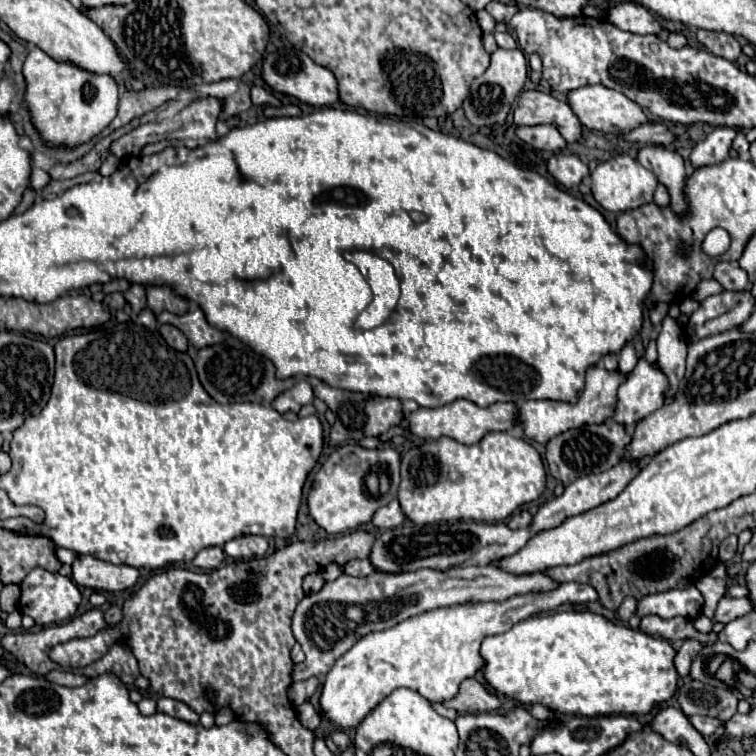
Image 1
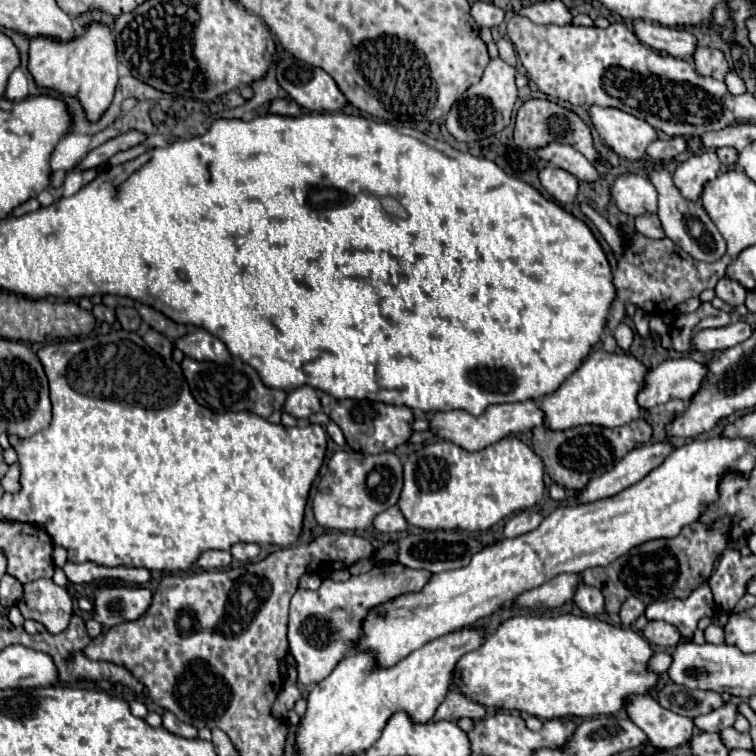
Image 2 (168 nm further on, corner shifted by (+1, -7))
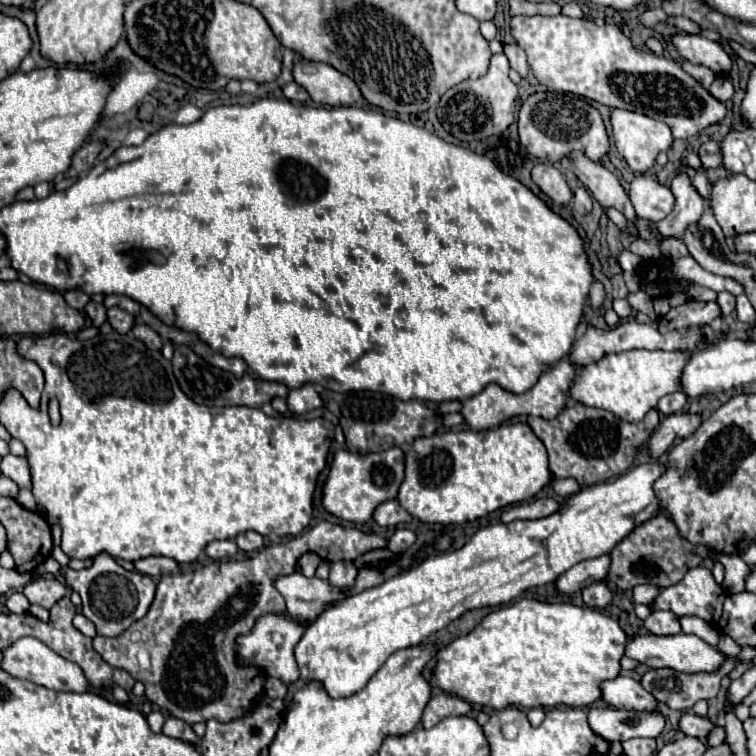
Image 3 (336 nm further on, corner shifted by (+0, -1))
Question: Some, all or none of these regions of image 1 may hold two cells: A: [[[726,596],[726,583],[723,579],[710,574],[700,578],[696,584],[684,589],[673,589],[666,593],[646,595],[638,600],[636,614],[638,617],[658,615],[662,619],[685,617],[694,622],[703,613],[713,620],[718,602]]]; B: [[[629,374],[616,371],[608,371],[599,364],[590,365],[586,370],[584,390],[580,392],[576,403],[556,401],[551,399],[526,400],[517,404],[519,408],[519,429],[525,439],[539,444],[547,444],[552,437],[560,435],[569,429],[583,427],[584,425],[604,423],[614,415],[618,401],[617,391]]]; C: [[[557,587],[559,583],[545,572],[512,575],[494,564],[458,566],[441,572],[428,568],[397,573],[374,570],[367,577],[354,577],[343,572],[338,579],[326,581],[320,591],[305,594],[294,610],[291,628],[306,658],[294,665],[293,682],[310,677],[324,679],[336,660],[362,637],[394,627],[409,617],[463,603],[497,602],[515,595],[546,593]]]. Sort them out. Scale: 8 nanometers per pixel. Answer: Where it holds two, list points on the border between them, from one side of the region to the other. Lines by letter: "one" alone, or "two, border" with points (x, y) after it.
A: two, border (695, 584), (697, 590), (703, 596), (702, 612)
B: one
C: one

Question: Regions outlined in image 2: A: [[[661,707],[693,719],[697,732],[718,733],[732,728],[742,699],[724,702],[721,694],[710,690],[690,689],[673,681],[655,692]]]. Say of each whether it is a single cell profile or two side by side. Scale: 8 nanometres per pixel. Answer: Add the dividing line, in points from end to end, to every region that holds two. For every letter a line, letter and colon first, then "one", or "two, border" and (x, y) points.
A: two, border (725, 702), (723, 706), (697, 715), (693, 719)

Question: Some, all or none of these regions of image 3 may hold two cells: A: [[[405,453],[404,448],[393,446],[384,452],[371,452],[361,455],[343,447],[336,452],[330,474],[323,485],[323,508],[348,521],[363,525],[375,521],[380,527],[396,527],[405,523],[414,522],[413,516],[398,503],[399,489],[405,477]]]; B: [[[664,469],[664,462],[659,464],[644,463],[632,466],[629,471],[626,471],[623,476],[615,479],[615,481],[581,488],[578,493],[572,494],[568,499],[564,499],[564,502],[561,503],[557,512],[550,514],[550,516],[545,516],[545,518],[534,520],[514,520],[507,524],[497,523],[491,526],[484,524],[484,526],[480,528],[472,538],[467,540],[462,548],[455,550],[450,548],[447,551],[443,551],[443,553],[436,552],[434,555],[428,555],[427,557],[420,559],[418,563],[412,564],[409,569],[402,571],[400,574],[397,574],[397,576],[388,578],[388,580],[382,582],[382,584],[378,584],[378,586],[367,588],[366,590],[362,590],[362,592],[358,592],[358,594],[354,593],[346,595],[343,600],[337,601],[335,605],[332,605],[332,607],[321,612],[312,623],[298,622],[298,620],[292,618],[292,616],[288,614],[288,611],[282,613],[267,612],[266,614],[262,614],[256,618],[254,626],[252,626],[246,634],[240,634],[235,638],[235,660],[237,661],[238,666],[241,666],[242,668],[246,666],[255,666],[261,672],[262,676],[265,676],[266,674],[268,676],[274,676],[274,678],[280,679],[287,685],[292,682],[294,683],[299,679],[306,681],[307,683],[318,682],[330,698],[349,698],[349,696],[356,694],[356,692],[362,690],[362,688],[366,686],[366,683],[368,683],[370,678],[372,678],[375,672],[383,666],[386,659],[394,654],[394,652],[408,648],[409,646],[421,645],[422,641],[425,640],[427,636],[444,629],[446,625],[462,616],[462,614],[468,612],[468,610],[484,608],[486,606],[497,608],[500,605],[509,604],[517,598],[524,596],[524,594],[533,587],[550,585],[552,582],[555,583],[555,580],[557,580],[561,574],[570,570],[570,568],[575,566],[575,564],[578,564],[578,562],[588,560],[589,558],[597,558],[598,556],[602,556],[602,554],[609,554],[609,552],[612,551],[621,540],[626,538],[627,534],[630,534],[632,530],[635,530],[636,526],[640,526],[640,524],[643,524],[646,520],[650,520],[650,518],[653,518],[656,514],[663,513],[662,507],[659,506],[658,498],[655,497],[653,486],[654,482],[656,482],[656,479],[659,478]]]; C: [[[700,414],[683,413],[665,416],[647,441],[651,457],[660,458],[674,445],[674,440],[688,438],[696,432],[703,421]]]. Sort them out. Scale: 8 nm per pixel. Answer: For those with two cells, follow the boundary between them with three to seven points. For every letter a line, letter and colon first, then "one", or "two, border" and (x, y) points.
A: two, border (396, 499), (392, 498), (382, 501), (373, 510), (372, 520)
B: two, border (309, 623), (293, 648), (293, 657), (300, 678)
C: one

